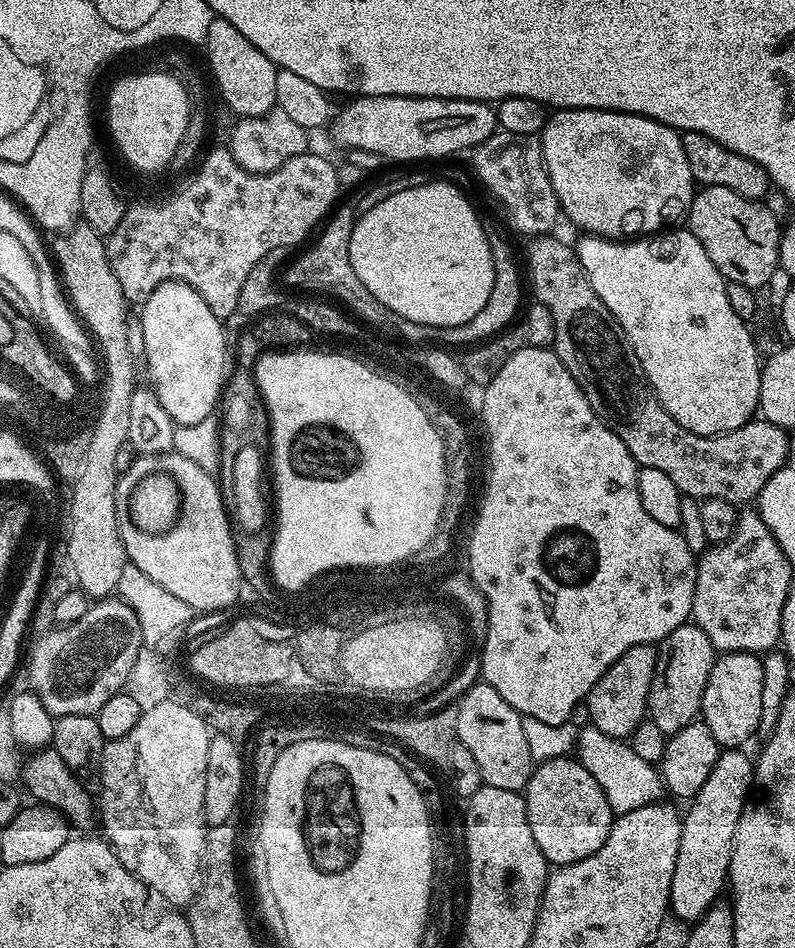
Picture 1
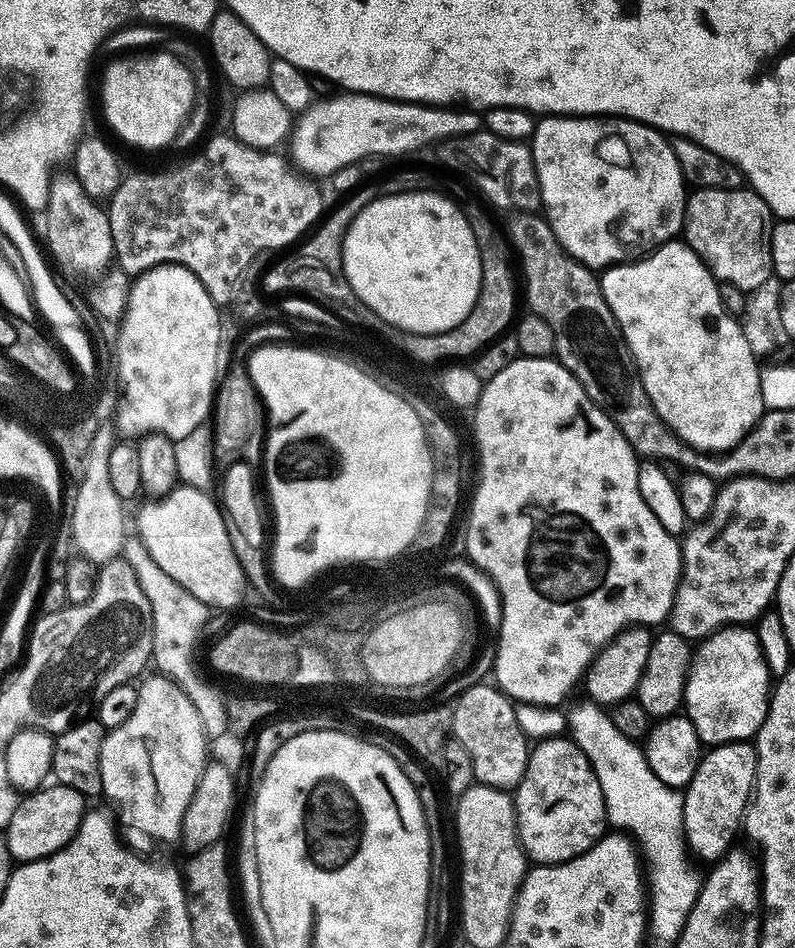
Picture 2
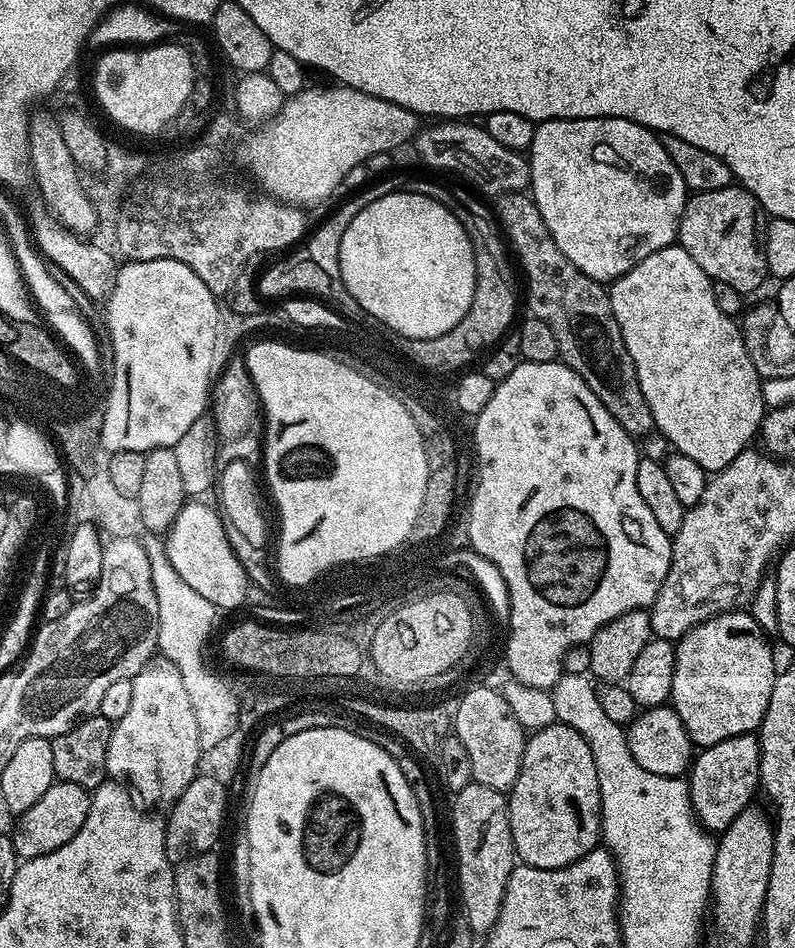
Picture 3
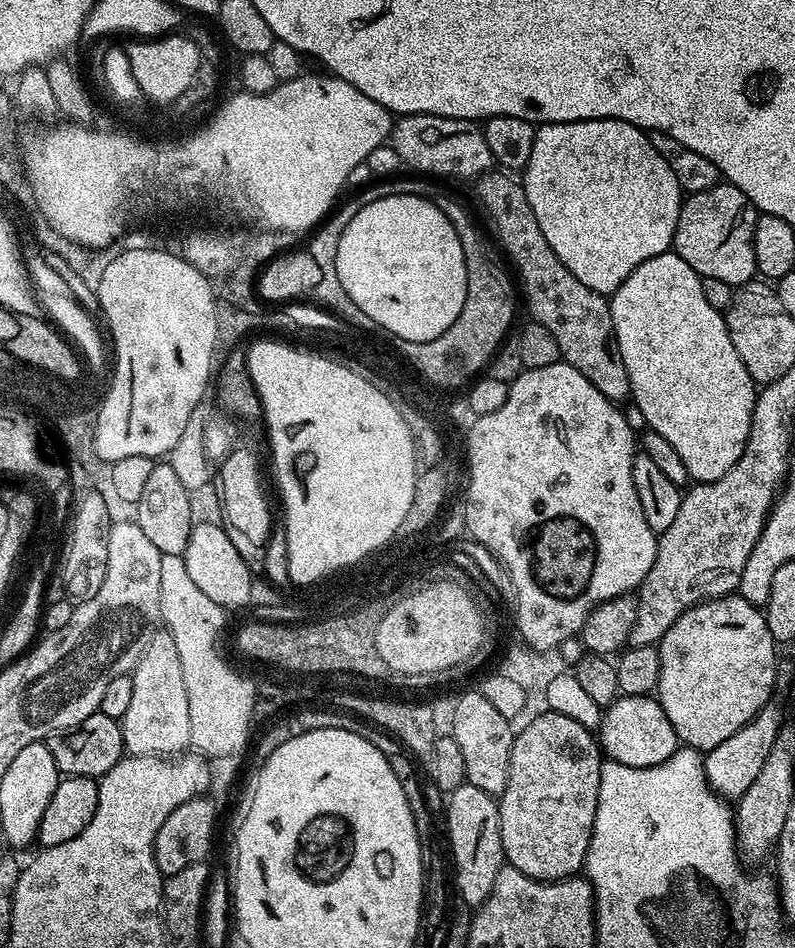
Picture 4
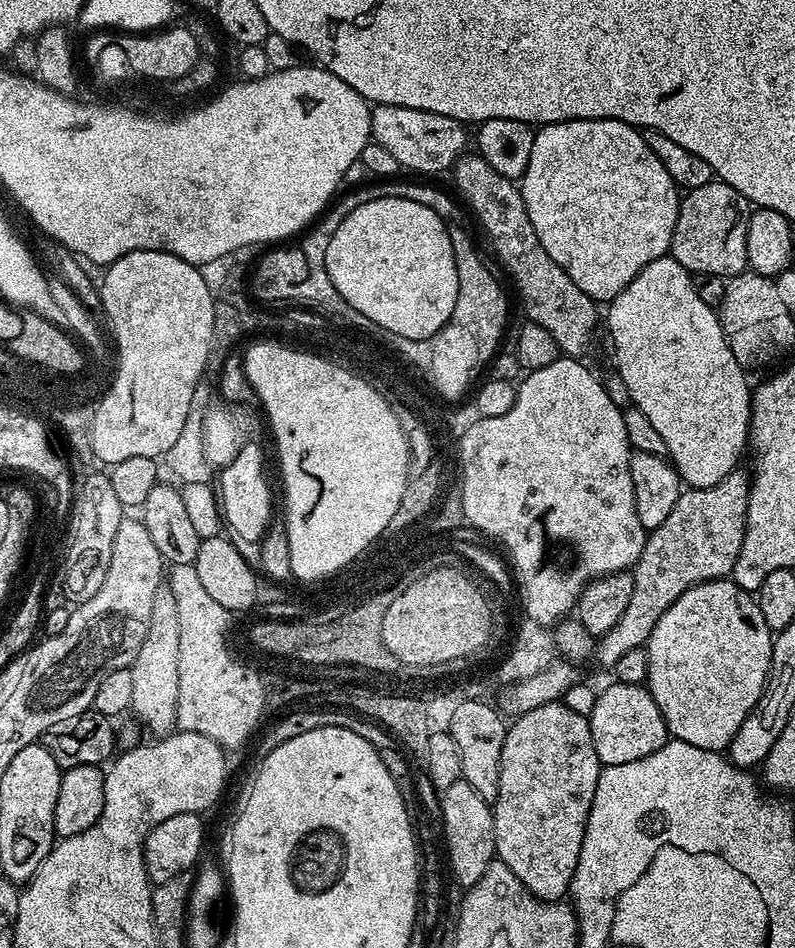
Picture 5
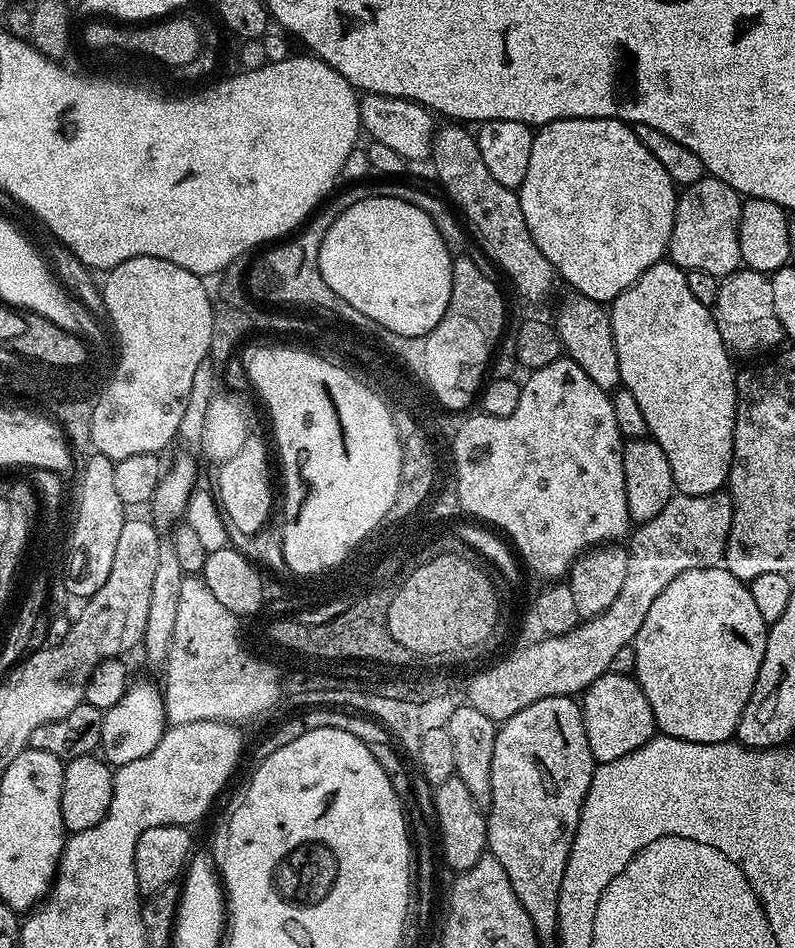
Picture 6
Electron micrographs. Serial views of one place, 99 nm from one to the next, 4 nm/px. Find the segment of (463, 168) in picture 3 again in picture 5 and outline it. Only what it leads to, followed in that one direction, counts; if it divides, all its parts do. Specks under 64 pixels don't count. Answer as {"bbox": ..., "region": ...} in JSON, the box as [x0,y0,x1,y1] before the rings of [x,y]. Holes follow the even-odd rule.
{"bbox":[372,104,470,173],"region":[[[377,104],[372,108],[372,140],[381,144],[394,158],[398,158],[401,169],[409,168],[412,172],[444,172],[447,173],[452,165],[465,155],[470,144],[470,136],[464,133],[465,125],[459,120],[452,120],[449,116],[434,114],[426,110],[414,110],[406,106],[393,104]]]}

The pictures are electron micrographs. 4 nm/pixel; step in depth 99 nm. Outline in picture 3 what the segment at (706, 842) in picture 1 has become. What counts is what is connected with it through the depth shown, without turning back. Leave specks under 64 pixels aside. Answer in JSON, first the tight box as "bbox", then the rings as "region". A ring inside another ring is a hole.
{"bbox":[687,734,760,834],"region":[[[752,734],[735,736],[703,749],[693,759],[687,782],[692,811],[700,827],[712,834],[725,832],[730,822],[753,803],[752,795],[760,788],[759,739]]]}

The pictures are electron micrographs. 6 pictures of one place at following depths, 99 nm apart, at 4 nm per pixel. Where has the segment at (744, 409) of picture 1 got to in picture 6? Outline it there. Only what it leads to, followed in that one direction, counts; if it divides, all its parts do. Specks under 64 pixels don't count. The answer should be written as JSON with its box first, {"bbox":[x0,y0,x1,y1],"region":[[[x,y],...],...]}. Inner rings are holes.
{"bbox":[610,262,736,496],"region":[[[661,262],[650,266],[641,274],[635,282],[610,304],[610,317],[613,330],[613,342],[617,347],[618,366],[620,367],[620,383],[634,394],[634,402],[642,409],[642,415],[646,417],[648,436],[655,440],[658,446],[662,446],[662,454],[666,454],[666,462],[670,462],[672,482],[677,493],[686,496],[705,496],[711,492],[721,491],[728,483],[728,471],[732,468],[732,443],[734,442],[734,430],[736,429],[736,372],[732,368],[733,357],[727,346],[724,345],[721,325],[717,317],[694,294],[690,294],[690,286],[685,269],[671,262]]]}

